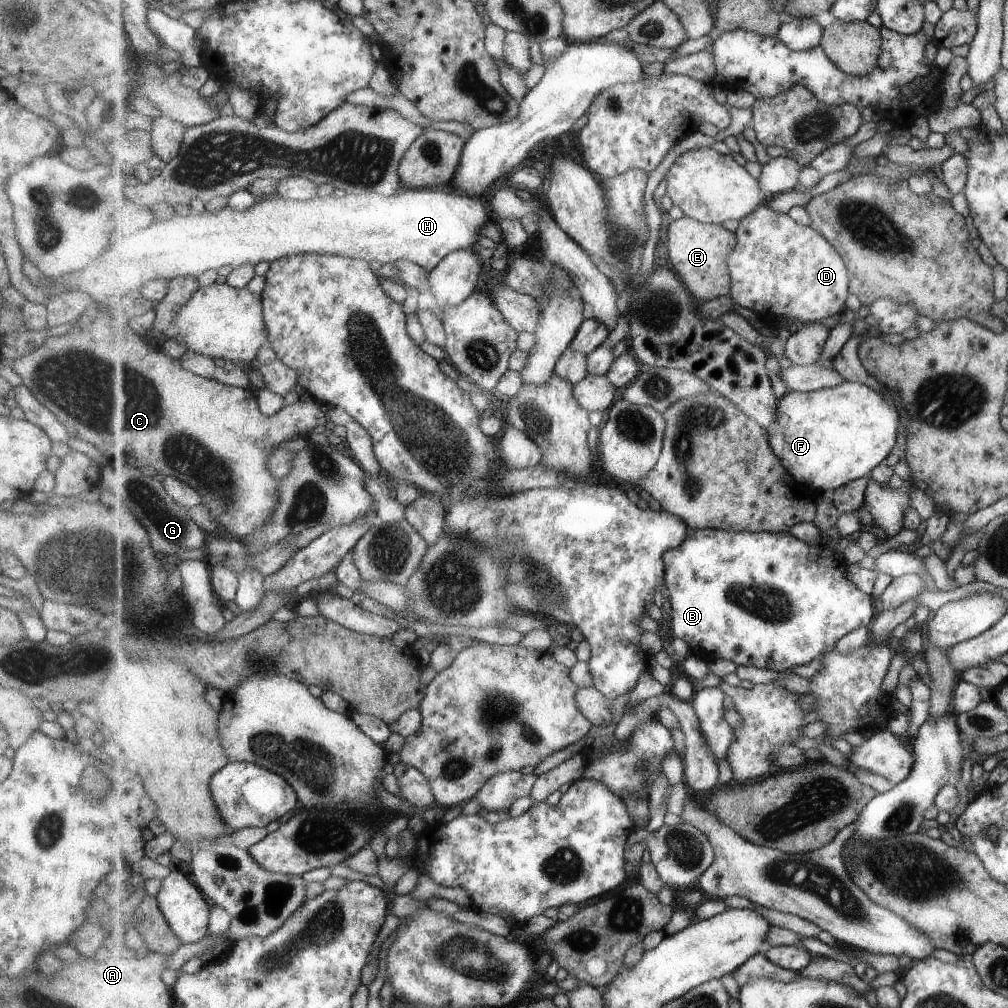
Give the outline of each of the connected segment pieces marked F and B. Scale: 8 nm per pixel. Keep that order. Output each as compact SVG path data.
M847 381L842 385L804 393L789 391L778 402L778 416L769 426L770 443L783 466L797 482L817 493L841 488L849 482L871 476L872 470L891 454L899 434L899 412L870 386Z
M696 529L693 536L689 537L678 549L668 550L663 557L666 563L666 586L671 591L671 630L673 636L681 638L687 643L693 655L703 660L712 661L717 658L731 660L741 666L756 666L759 668L783 671L795 666L803 666L813 662L817 656L824 655L833 650L837 642L847 636L849 632L857 630L859 626L869 626L877 616L876 602L873 596L862 592L847 578L847 567L840 558L837 551L833 549L832 543L813 546L811 543L803 542L797 537L787 533L752 533L751 531L724 531L717 529Z

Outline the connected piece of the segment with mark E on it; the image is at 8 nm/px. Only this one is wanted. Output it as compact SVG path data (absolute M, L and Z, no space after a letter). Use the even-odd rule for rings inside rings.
M683 216L668 226L668 256L688 289L701 303L719 297L727 297L732 291L732 278L728 267L728 258L738 245L735 232L725 226L707 224Z

